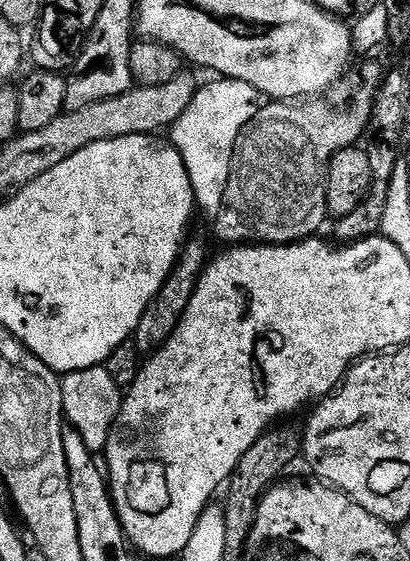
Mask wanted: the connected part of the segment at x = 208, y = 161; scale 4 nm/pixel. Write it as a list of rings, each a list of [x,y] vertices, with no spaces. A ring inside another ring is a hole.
[[[220,77],[206,87],[201,86],[193,97],[190,105],[180,115],[170,128],[170,142],[177,149],[188,169],[189,180],[192,181],[194,200],[199,212],[203,213],[208,223],[217,222],[220,209],[223,205],[224,189],[228,185],[228,177],[231,175],[231,157],[235,149],[235,141],[241,133],[244,125],[257,113],[262,105],[262,97],[254,86],[244,81],[236,81]]]

